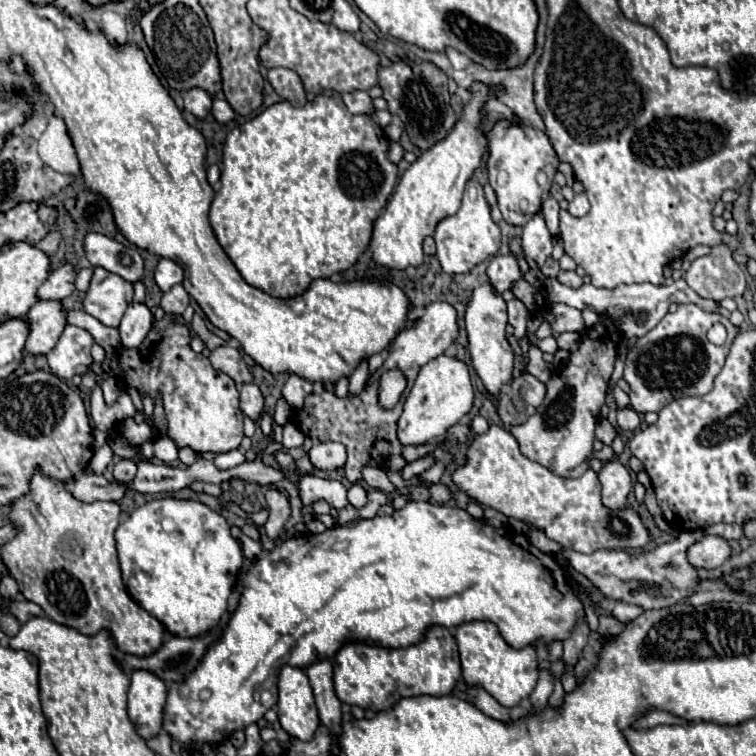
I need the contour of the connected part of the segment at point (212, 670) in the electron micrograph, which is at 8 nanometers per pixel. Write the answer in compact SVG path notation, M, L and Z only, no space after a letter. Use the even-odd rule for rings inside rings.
M408 502L404 508L394 510L394 514L390 516L376 516L372 520L358 520L352 526L340 526L340 528L330 528L324 534L304 534L298 538L290 538L284 542L276 542L274 550L270 550L266 556L262 556L260 560L256 560L254 568L246 574L244 580L244 590L238 602L238 608L234 610L228 628L224 630L224 634L220 636L220 640L216 644L210 646L210 650L206 652L204 660L200 662L200 666L186 678L184 684L174 684L168 692L168 700L166 700L166 710L164 710L164 730L178 742L182 744L190 744L190 742L198 742L198 740L206 740L210 744L220 744L222 738L230 736L234 730L244 730L248 724L258 722L264 712L268 708L272 708L278 700L278 690L276 690L276 676L280 670L280 660L286 656L286 652L292 648L290 654L290 664L296 668L306 668L312 662L320 662L320 660L332 660L334 652L344 644L344 642L366 642L372 646L384 646L384 648L404 648L404 646L412 646L414 642L420 642L426 636L426 630L430 630L430 626L460 626L464 622L470 620L490 620L500 628L502 638L512 646L512 648L526 648L526 646L536 646L538 642L542 644L552 644L554 640L564 642L572 630L574 624L586 620L586 612L584 612L584 600L590 596L590 592L584 586L576 586L574 582L570 582L570 574L554 560L552 554L540 552L524 534L516 534L512 530L502 530L502 528L492 528L486 520L476 520L472 518L466 510L462 508L452 508L452 506L444 506L444 504L432 504L432 502ZM272 676L272 688L262 692L260 698L256 700L252 694L252 688L256 684L266 682Z

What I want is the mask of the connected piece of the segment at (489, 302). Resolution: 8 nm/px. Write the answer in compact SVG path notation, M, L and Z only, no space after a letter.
M484 282L482 286L472 290L472 296L466 306L466 332L468 332L468 342L470 342L470 356L472 356L472 366L478 372L478 376L484 382L484 388L492 394L498 394L506 382L512 378L512 348L506 340L506 302L504 298L490 286L490 282Z

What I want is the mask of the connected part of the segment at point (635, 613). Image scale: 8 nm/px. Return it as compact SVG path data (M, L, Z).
M617 602L611 614L621 622L630 622L644 612L639 606L629 605L624 602Z

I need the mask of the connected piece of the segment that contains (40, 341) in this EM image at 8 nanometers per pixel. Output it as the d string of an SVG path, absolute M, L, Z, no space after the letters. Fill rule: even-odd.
M38 300L24 318L30 326L30 334L24 346L26 354L48 354L56 346L66 324L62 304L54 300Z

